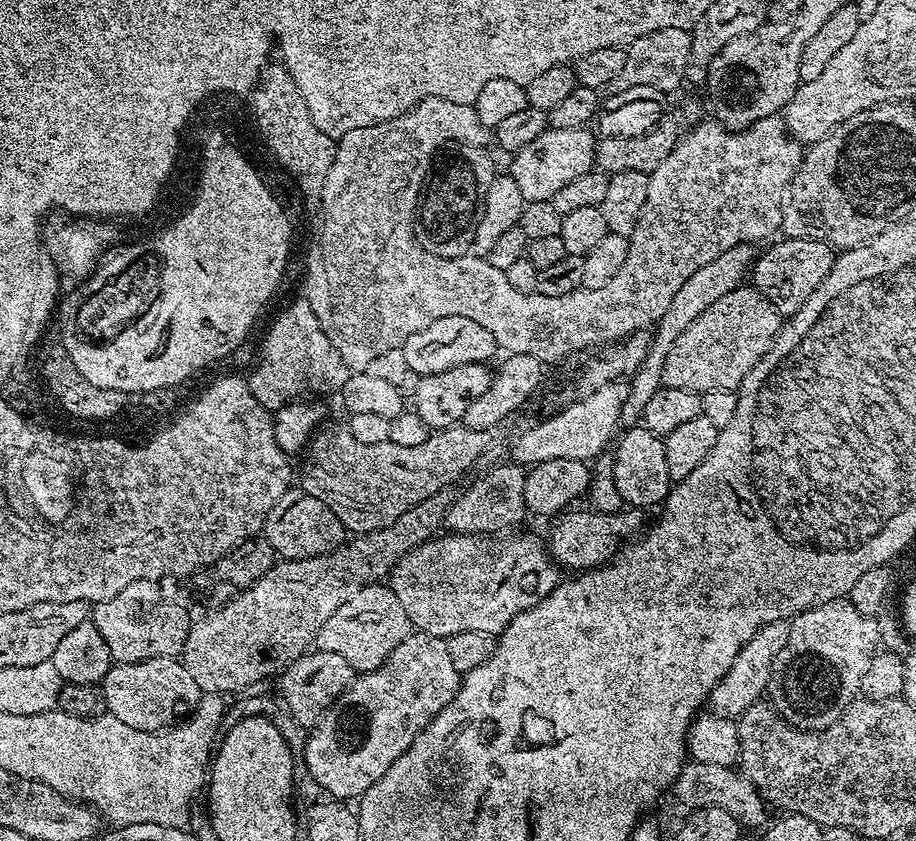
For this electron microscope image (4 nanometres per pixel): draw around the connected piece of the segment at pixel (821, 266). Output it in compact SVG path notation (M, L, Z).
M780 238L777 244L769 243L764 253L755 257L750 269L750 280L759 295L777 313L791 314L798 311L804 297L819 286L822 278L832 269L834 249L831 244L818 244L811 240Z

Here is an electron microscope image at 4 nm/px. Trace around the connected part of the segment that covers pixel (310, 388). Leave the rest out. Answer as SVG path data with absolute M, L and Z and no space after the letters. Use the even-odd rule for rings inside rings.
M297 302L273 322L260 352L260 361L246 383L249 392L265 410L279 410L305 398L324 398L320 396L327 392L339 393L349 375L349 369L322 334L312 311L307 304Z

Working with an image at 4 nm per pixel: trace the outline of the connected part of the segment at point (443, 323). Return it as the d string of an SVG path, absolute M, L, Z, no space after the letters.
M440 318L426 330L418 330L418 334L410 334L402 345L405 369L413 377L433 376L446 370L461 368L467 364L483 364L491 361L491 356L498 352L492 335L482 326L464 318Z

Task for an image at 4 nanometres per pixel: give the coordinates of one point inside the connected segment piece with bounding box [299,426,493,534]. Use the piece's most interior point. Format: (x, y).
(372, 486)

